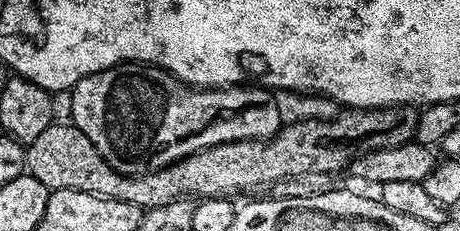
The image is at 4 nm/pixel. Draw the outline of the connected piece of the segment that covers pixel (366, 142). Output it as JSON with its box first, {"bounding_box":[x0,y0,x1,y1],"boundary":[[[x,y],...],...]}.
{"bounding_box":[26,106,417,210],"boundary":[[[397,106],[395,108],[353,108],[344,110],[332,120],[298,121],[285,124],[280,131],[275,132],[268,140],[239,140],[226,142],[218,146],[210,146],[206,150],[198,150],[186,158],[176,160],[170,166],[159,168],[157,172],[147,172],[141,176],[127,176],[114,166],[110,166],[98,154],[98,150],[82,130],[78,130],[71,122],[53,122],[34,142],[26,148],[26,172],[42,182],[49,190],[82,190],[86,194],[114,198],[118,202],[130,202],[141,210],[170,206],[170,202],[188,200],[199,202],[226,196],[236,198],[239,192],[248,192],[251,188],[260,188],[263,184],[275,186],[282,180],[293,178],[313,178],[324,176],[327,172],[340,172],[351,165],[353,153],[336,152],[340,147],[356,148],[357,153],[386,150],[390,146],[402,146],[409,143],[416,133],[417,109],[412,106]]]}

